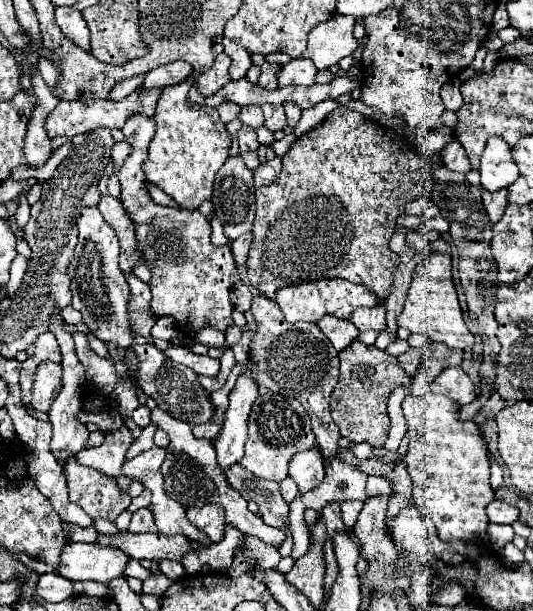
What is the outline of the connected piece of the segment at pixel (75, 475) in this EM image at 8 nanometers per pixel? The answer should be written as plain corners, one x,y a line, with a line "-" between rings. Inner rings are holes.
70,456
63,467
69,483
69,501
77,503
87,515
115,521
131,503
127,493
121,493
115,479
101,475
91,467
83,467
75,456

